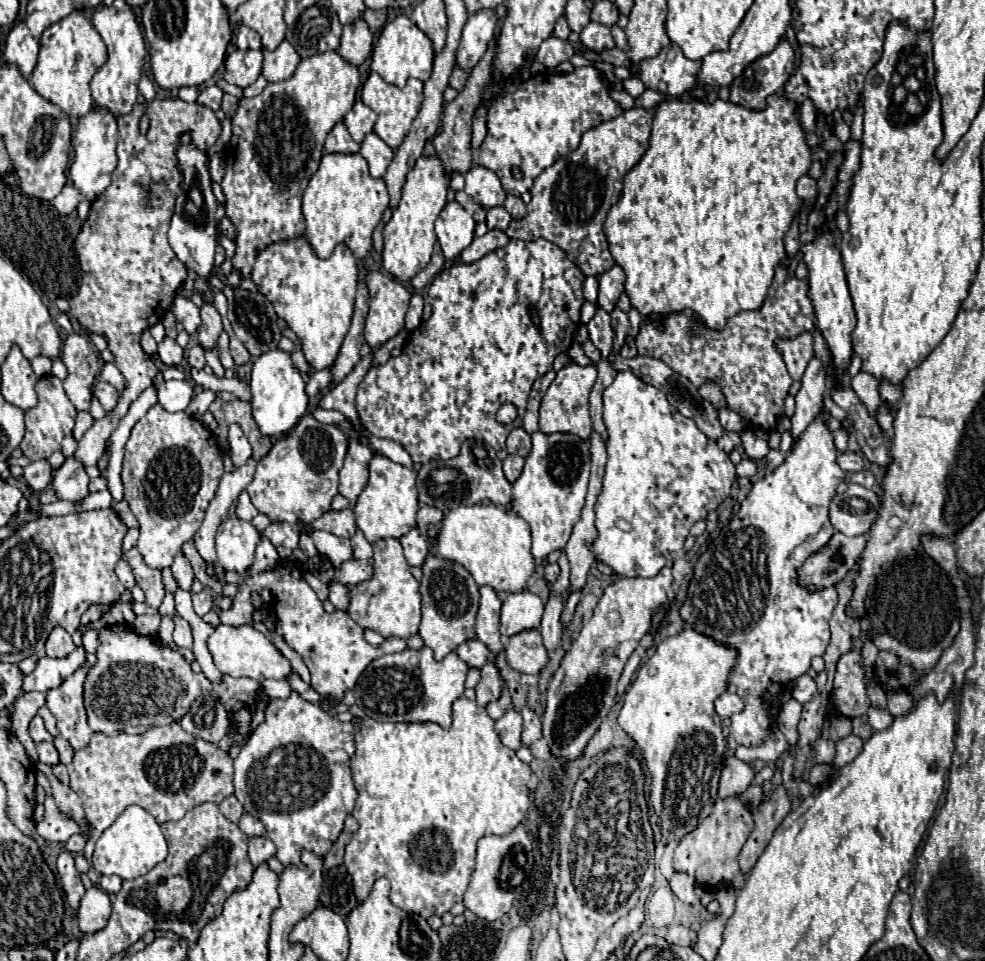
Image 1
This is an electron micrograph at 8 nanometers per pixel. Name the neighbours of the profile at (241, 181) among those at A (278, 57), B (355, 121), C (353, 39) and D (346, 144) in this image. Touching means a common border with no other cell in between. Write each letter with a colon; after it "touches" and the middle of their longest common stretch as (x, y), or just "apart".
A: touches (289, 77)
B: touches (350, 109)
C: touches (345, 60)
D: touches (327, 135)

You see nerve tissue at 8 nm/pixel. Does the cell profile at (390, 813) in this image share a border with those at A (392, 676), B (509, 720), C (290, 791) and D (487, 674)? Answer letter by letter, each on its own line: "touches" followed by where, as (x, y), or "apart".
A: touches (420, 722)
B: touches (501, 740)
C: touches (351, 771)
D: touches (479, 705)

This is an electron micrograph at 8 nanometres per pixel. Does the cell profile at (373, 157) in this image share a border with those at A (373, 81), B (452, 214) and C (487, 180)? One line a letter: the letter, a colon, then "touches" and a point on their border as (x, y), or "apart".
A: touches (383, 141)
B: apart
C: apart

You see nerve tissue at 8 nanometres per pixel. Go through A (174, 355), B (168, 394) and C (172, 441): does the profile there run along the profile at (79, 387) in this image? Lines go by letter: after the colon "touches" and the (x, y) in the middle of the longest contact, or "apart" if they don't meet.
A: apart
B: apart
C: apart

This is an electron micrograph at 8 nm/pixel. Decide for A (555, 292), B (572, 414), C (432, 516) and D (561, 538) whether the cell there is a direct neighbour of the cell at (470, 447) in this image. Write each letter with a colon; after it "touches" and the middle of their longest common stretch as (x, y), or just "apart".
A: touches (459, 450)
B: apart
C: touches (432, 506)
D: touches (510, 493)

